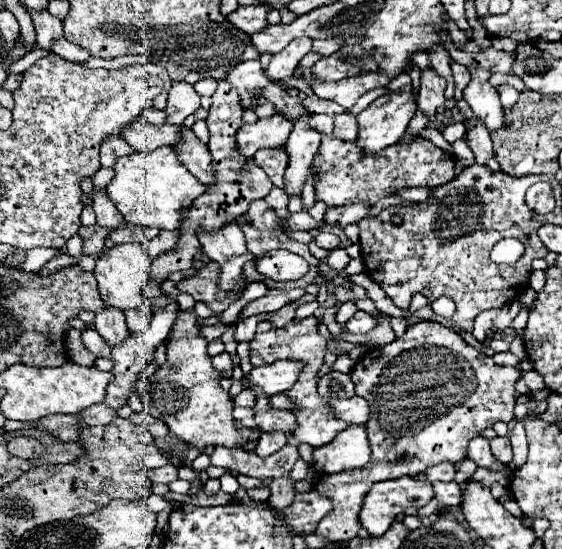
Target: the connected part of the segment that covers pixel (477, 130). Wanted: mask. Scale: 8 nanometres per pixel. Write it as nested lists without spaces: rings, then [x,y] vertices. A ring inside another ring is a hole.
[[[464,99],[458,101],[458,109],[464,113],[464,117],[468,117],[468,119],[464,121],[464,123],[466,123],[466,139],[468,139],[468,145],[472,147],[472,151],[474,151],[476,163],[486,165],[488,159],[494,159],[494,149],[492,149],[490,133],[488,133],[488,129],[476,119],[476,115],[474,115],[472,109],[468,107],[468,103],[464,103]]]

